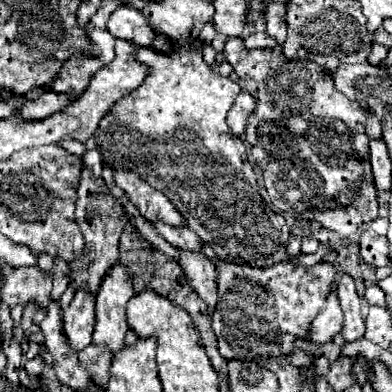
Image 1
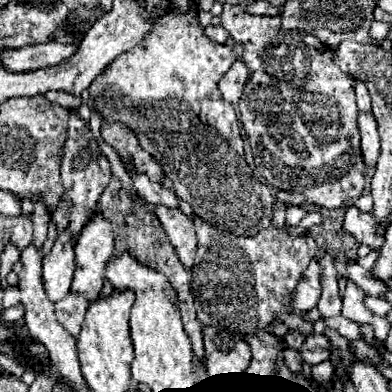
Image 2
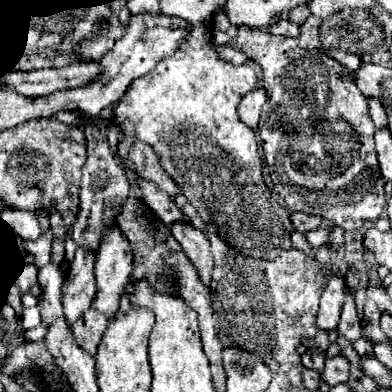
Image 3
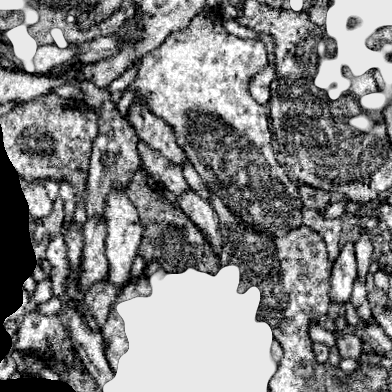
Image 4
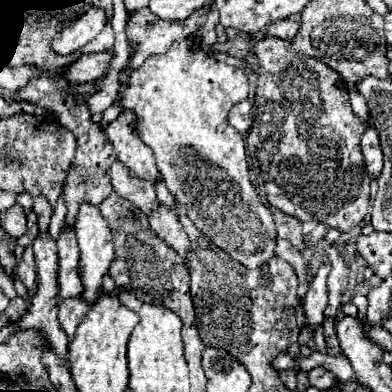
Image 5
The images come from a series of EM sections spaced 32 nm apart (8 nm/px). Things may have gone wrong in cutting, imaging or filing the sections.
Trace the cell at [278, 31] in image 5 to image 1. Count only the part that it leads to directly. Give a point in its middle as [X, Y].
[255, 40]

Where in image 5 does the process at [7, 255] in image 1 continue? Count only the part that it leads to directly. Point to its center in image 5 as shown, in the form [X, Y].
[14, 223]

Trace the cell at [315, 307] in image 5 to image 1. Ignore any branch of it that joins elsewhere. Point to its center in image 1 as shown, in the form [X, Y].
[331, 320]

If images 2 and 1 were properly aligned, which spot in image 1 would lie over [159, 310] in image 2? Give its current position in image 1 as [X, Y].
[185, 348]

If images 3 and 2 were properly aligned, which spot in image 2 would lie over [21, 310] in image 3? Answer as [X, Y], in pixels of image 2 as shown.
[3, 287]

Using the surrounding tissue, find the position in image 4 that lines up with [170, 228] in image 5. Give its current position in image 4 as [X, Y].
[197, 204]

